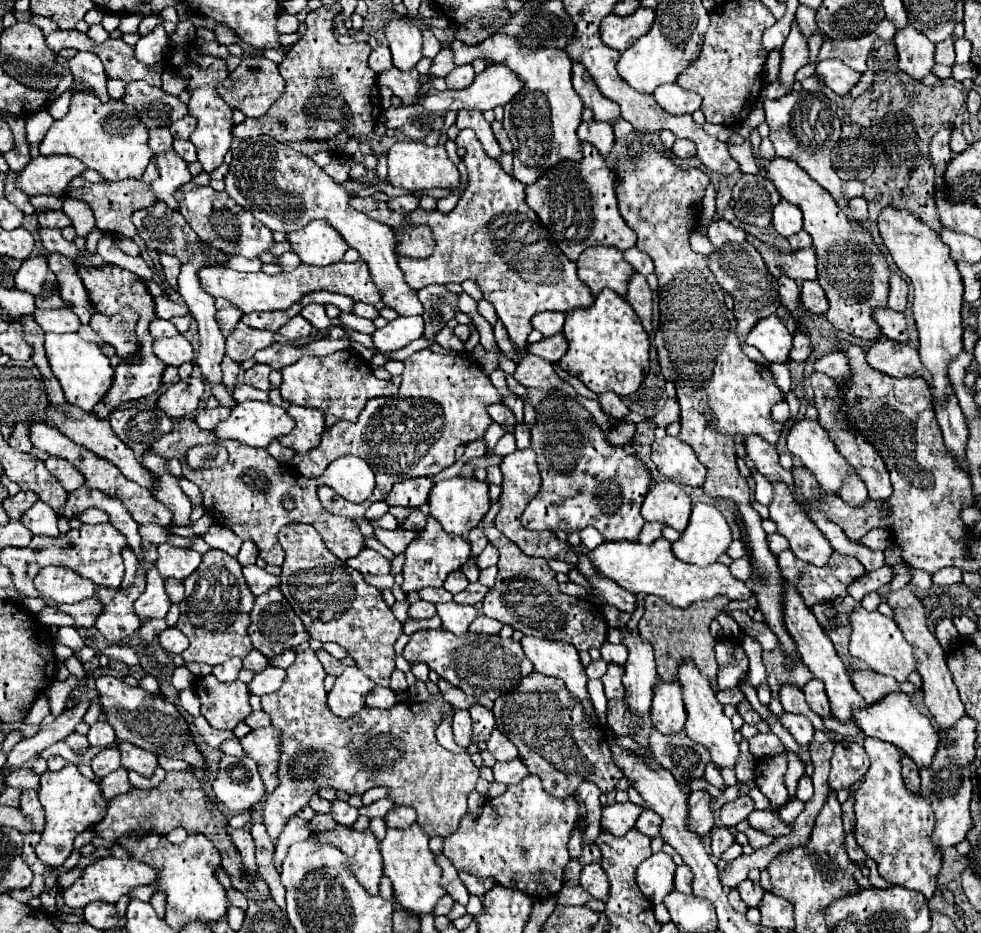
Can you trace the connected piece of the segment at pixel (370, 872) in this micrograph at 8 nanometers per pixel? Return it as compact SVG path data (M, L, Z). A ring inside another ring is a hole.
M336 826L328 832L312 834L314 840L320 844L332 844L340 848L348 856L348 864L356 880L364 886L370 896L378 896L378 886L382 878L382 856L380 856L380 842L374 838L370 830L356 832L354 828Z

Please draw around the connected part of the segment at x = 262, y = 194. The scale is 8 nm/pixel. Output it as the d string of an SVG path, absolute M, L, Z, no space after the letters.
M270 136L242 140L234 150L234 160L224 182L228 196L244 210L252 212L252 216L258 222L266 224L266 228L270 230L288 234L304 228L312 220L326 220L328 224L332 224L332 228L336 228L336 232L340 232L350 248L360 252L362 260L368 264L376 288L382 292L382 302L388 308L398 314L424 314L416 290L408 288L398 266L396 238L392 228L370 220L366 214L354 210L348 204L350 194L330 176L326 176L324 170L316 166L308 156L298 154L296 150L276 142Z

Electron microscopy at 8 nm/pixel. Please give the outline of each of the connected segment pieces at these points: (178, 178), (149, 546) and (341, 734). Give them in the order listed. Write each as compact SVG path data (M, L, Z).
M166 150L166 152L156 154L156 166L160 172L160 180L152 182L152 190L156 192L158 200L166 202L172 210L178 210L172 194L180 186L184 186L186 182L192 180L192 176L188 172L188 164L174 150Z
M158 524L139 525L139 534L142 536L142 550L144 550L144 558L148 562L142 562L140 566L144 570L148 570L154 562L156 562L156 550L160 542L168 542L170 532L166 528L162 528Z
M304 650L296 656L296 662L286 670L286 680L282 688L274 694L262 696L262 710L272 718L272 726L282 730L282 758L278 768L280 784L278 788L268 794L264 802L264 826L268 828L268 834L272 842L278 840L286 820L294 816L300 808L308 804L308 800L324 786L330 786L334 790L342 790L346 794L358 794L362 796L370 788L382 786L388 790L388 800L392 800L396 806L410 806L418 814L418 824L428 836L450 836L460 820L464 818L466 798L474 790L478 780L478 768L472 764L470 756L466 754L452 754L446 748L442 748L436 740L436 726L452 712L452 706L446 700L430 698L428 702L414 704L414 702L398 702L388 710L378 708L364 708L364 712L358 712L350 718L338 718L330 712L326 706L326 690L324 690L324 678L326 672L316 658L314 650Z

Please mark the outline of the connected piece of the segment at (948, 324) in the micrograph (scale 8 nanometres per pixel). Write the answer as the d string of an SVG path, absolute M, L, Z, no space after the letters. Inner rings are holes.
M886 206L878 216L880 236L892 254L896 266L914 284L914 320L920 336L920 360L932 372L932 394L940 400L946 396L948 362L962 350L962 280L956 262L950 258L950 248L940 240L940 234L924 224L908 210Z

